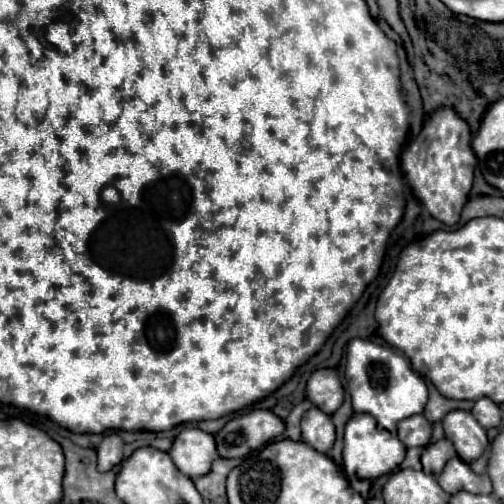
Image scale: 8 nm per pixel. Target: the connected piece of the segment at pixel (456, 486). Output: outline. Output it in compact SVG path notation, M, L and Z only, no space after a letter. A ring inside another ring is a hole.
M451 458L445 468L443 474L439 476L439 486L447 492L447 494L457 494L459 490L467 490L477 494L479 492L479 484L477 484L477 474L459 458Z

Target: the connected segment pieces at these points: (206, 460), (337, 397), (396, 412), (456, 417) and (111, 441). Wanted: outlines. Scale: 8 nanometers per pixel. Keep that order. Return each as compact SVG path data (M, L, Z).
M185 428L173 440L169 456L185 476L203 476L217 458L215 438L199 428Z
M321 368L313 372L307 382L307 398L323 412L333 414L343 402L343 386L333 368Z
M355 338L347 346L346 358L345 380L355 412L371 414L377 424L389 432L395 432L397 422L405 420L407 416L423 412L427 404L427 384L411 368L407 356L399 354L391 346Z
M467 410L449 412L443 418L443 428L445 428L445 438L451 438L457 454L465 462L473 462L483 454L487 446L487 434L471 412Z
M109 434L103 438L103 442L97 448L99 454L99 462L97 468L101 472L111 470L113 466L117 466L123 460L123 440L117 434Z

